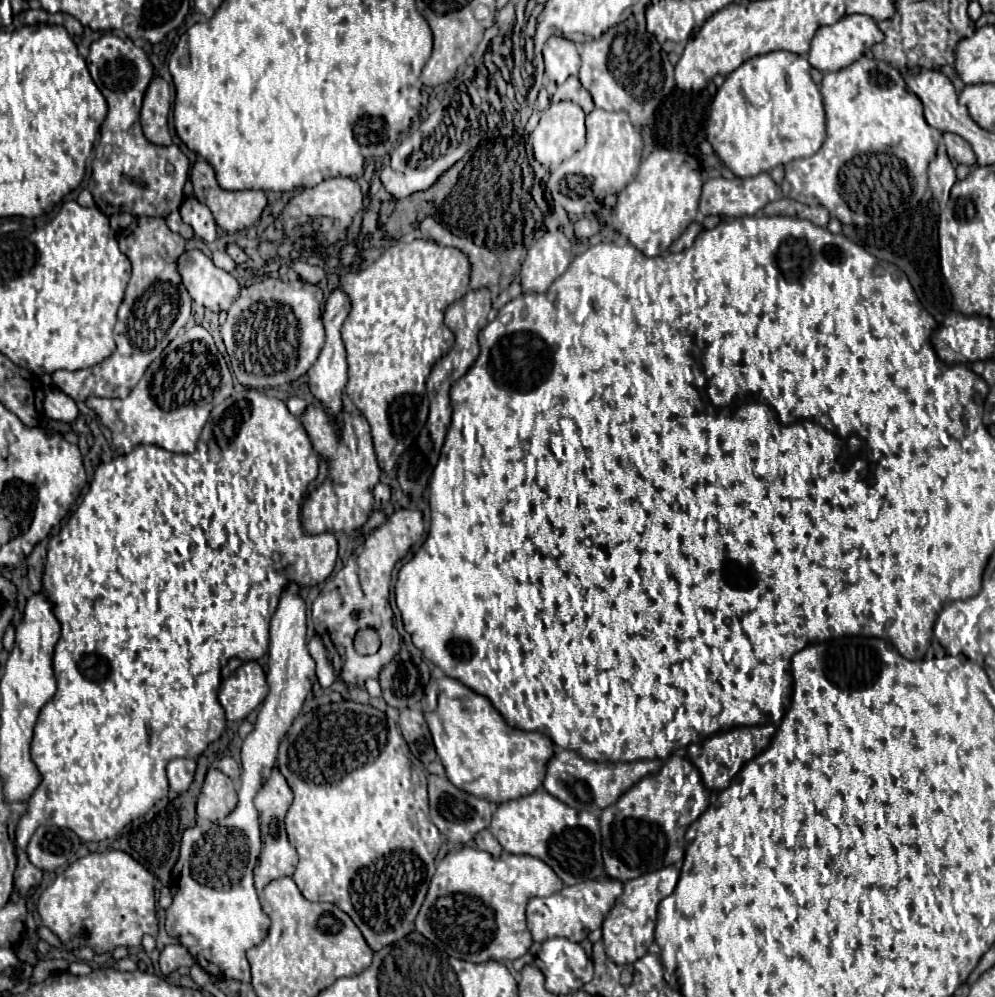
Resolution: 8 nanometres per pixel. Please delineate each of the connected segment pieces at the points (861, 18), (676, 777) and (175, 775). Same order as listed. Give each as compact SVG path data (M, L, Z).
M850 14L832 26L818 28L818 32L812 40L810 52L808 52L808 62L814 68L818 68L820 72L836 72L836 70L842 70L844 66L852 64L856 58L862 58L866 52L870 52L870 48L874 44L878 44L882 40L884 40L884 34L870 16Z
M670 756L656 774L644 776L636 786L626 790L612 806L604 808L600 814L600 832L602 832L602 858L604 872L608 878L626 882L638 878L640 874L674 866L684 858L684 834L686 828L708 808L708 790L704 788L698 770L688 758Z
M174 758L168 762L166 766L166 774L168 774L168 784L170 790L182 794L190 788L192 778L194 778L194 770L196 770L196 762L188 760L188 758Z

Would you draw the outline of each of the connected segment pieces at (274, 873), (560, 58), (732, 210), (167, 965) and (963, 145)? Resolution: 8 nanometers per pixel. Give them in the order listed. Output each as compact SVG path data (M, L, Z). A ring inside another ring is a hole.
M278 768L272 770L268 782L256 794L254 804L260 814L260 830L262 830L262 852L260 852L260 860L254 870L254 886L256 890L262 890L268 882L276 878L292 876L296 870L296 862L298 862L298 854L294 846L288 842L288 836L284 830L284 816L292 804L292 790L286 784L286 778L278 772Z
M552 36L544 44L544 64L546 64L546 78L562 84L568 76L578 74L580 70L580 54L574 42Z
M762 172L754 178L712 178L706 180L704 188L702 188L702 200L700 200L700 212L704 216L708 214L716 214L716 216L730 216L730 218L738 218L738 216L752 216L758 210L762 210L770 200L778 198L778 186L774 184L774 180L770 178L768 172Z
M170 944L160 952L160 970L164 974L174 972L180 966L194 966L194 958L180 944Z
M946 132L946 134L944 134L944 144L946 144L948 156L954 158L956 162L968 164L968 166L974 166L974 164L976 164L976 156L974 156L970 144L968 144L964 138L960 138L958 134Z

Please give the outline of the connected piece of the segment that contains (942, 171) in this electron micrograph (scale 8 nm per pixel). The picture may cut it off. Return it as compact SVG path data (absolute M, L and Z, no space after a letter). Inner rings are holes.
M940 150L938 156L930 162L928 176L930 176L932 196L940 202L940 206L946 204L948 196L950 196L950 188L956 182L956 172L954 172L954 166L948 160L948 156L946 156L944 150Z

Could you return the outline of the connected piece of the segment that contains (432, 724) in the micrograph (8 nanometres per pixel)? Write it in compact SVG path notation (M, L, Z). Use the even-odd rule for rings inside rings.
M444 676L438 680L432 678L424 692L422 710L428 722L428 728L432 732L432 740L436 742L436 752L446 768L446 776L456 788L468 794L486 798L494 804L500 804L500 802L508 802L508 800L532 794L542 784L546 762L554 754L552 740L540 732L526 732L510 726L486 696L476 694L472 688L468 688L466 684L450 676Z

